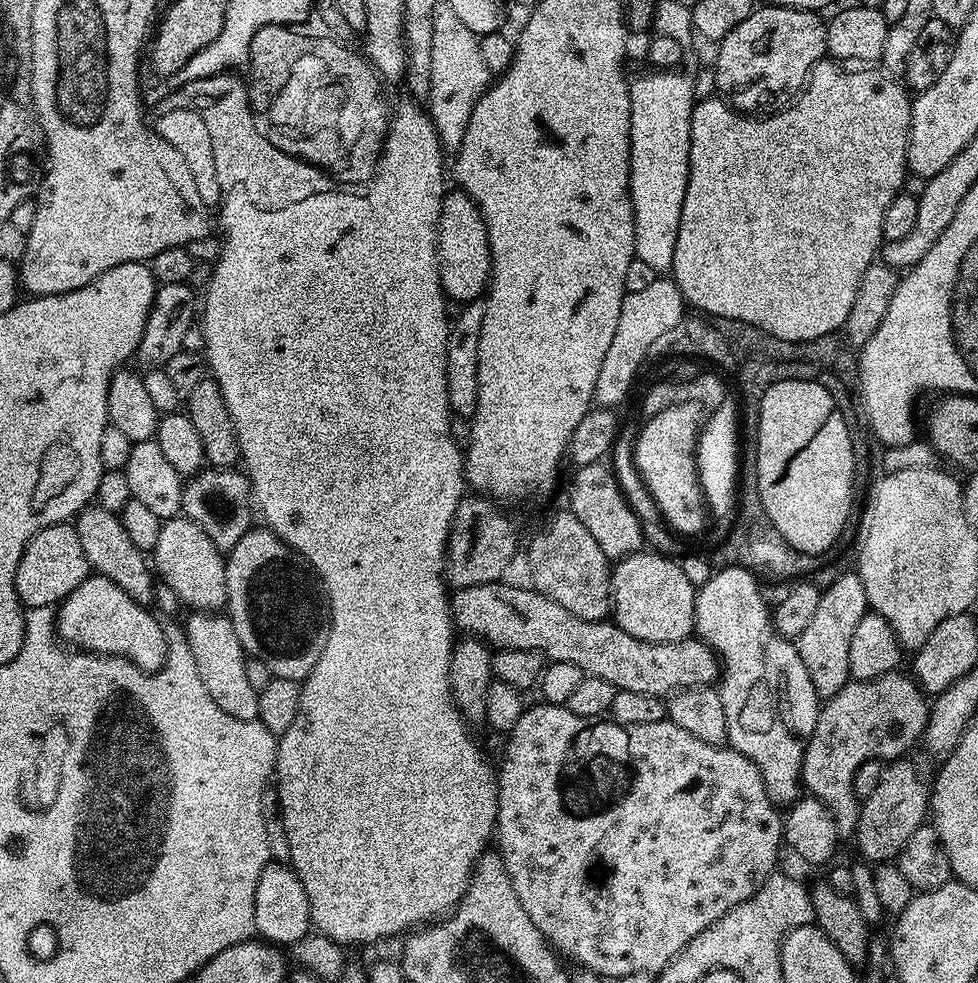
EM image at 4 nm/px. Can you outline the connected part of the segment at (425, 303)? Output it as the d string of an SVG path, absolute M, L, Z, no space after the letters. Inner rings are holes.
M223 74L191 81L189 84L184 84L178 89L169 91L167 93L169 95L167 103L173 108L194 110L198 114L198 118L202 118L202 122L206 122L206 130L210 130L210 146L214 146L214 170L218 174L218 186L220 187L218 208L228 208L228 196L232 196L232 192L244 192L244 204L248 204L248 208L256 208L256 212L284 212L284 208L292 208L292 216L234 216L232 212L228 212L228 228L226 229L226 226L218 226L219 231L222 233L220 256L217 257L214 263L212 279L208 281L207 289L202 296L202 320L204 316L204 324L202 323L204 346L202 352L206 357L206 368L210 373L211 379L215 380L218 387L222 390L224 405L230 414L230 423L232 423L232 429L236 435L238 456L242 464L244 460L242 468L247 475L249 484L252 485L255 507L258 509L259 515L260 512L264 515L263 523L271 528L273 534L279 540L285 540L291 548L296 549L296 553L308 561L313 573L315 573L319 583L322 585L322 591L328 602L328 615L330 619L328 621L326 646L322 646L322 654L318 654L318 662L314 662L314 670L310 670L308 677L300 684L298 718L294 718L294 726L290 726L290 730L286 730L286 734L279 737L276 749L274 788L276 784L276 796L280 799L280 816L284 819L284 836L288 839L288 856L292 859L288 859L290 867L305 888L306 898L309 900L311 923L319 935L329 936L330 939L335 940L341 946L347 946L347 944L372 944L375 940L384 940L387 936L398 935L399 932L405 931L404 933L407 933L409 930L419 929L421 926L427 925L437 918L447 916L455 908L456 903L464 897L464 892L468 889L469 882L472 881L472 869L475 868L476 861L484 855L490 841L493 839L496 815L498 814L497 769L494 767L494 764L491 764L484 757L484 752L480 749L479 742L468 733L470 731L469 725L464 717L461 716L460 709L456 707L454 693L450 686L450 678L448 677L448 667L452 661L452 649L454 647L454 635L452 636L454 625L452 623L450 592L446 587L444 565L448 555L448 533L452 530L452 519L458 510L458 502L464 499L466 495L466 481L464 479L464 452L451 432L453 413L448 406L446 388L446 344L450 327L450 315L448 316L447 306L449 307L449 305L446 303L444 289L440 286L440 266L436 259L436 227L438 226L438 218L440 217L446 191L446 185L444 185L444 159L446 159L446 153L440 147L440 139L434 130L434 122L429 118L427 111L421 105L419 108L416 104L403 102L399 107L398 117L394 117L391 126L389 126L388 140L384 142L383 151L380 153L379 168L376 171L376 177L370 183L371 192L367 198L356 200L355 198L349 198L346 194L320 192L320 175L316 175L312 168L305 167L304 158L297 158L289 152L283 152L272 141L264 137L263 131L258 127L258 120L256 124L255 118L252 117L252 108L248 105L248 96L250 100L249 89L246 87L245 81L243 84L236 76L238 75ZM316 196L326 196L326 200L324 202L316 200ZM304 200L312 200L308 204L308 208L296 208L296 204L304 204Z

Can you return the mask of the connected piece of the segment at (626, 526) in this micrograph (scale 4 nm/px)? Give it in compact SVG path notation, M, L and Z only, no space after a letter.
M607 463L581 464L572 476L572 485L568 488L567 507L590 530L594 542L602 546L602 554L608 556L609 561L619 562L633 552L641 551L645 547L644 532L640 529L640 520L636 512L624 501L620 493L620 484L616 476L607 468Z

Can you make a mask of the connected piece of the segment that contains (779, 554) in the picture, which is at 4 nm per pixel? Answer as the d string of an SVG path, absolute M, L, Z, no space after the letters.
M746 462L739 465L738 507L735 509L732 527L716 549L717 552L710 556L713 569L744 568L764 582L792 582L797 578L811 577L808 575L819 566L821 560L819 555L792 548L790 542L778 534L756 492L755 467Z

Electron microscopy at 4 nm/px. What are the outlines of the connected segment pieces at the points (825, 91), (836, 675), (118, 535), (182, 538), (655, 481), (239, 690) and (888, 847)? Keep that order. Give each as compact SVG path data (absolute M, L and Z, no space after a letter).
M835 59L819 60L808 71L807 81L799 93L783 110L757 118L741 114L723 99L697 99L692 110L690 130L690 158L688 185L682 202L682 222L678 226L678 243L674 245L671 279L680 287L680 295L689 305L701 308L712 316L721 316L725 322L737 320L774 334L783 340L824 340L831 332L845 327L847 315L854 306L855 295L863 275L877 259L882 247L882 214L886 206L902 190L908 163L908 131L912 117L912 100L904 93L900 80L876 66L860 66L857 72L843 72Z
M855 571L842 573L829 588L825 587L821 591L818 610L814 610L814 618L810 618L806 630L802 630L798 638L800 657L817 696L827 698L838 694L838 690L849 683L850 638L854 634L854 626L858 626L867 611L866 590Z
M89 506L75 517L74 527L78 534L78 542L82 542L89 569L111 580L115 586L120 586L135 603L151 605L152 595L156 592L155 586L152 585L153 569L145 553L140 552L138 546L130 542L126 530L122 530L119 515L99 506Z
M181 514L173 516L171 520L161 523L158 534L158 546L150 553L154 561L154 572L157 577L164 579L164 584L184 604L189 604L192 610L220 610L225 607L228 595L226 594L226 574L224 566L226 563L225 553L214 542L210 542L210 534L198 526L198 522L189 520Z
M698 401L672 405L661 413L647 417L636 440L636 468L648 483L648 492L656 499L662 515L672 528L692 536L704 528L706 503L696 468L696 444L706 419Z
M194 612L190 615L192 616L187 622L184 622L187 644L190 646L194 664L206 690L214 702L218 703L218 706L230 717L242 721L256 719L257 693L247 679L245 662L248 658L231 620L225 615L214 612Z
M900 758L884 767L872 794L861 803L854 843L865 861L877 864L893 861L914 830L925 821L930 808L930 788L922 782L915 766Z

